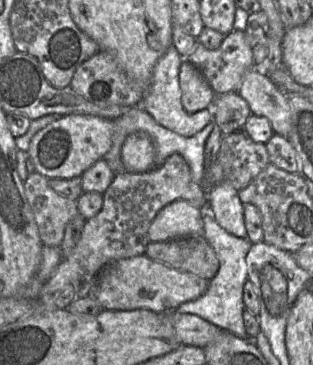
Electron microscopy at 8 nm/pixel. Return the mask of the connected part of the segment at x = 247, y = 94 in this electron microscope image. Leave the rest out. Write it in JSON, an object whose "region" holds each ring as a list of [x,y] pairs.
{"region":[[[260,68],[244,75],[238,93],[247,101],[252,114],[266,117],[275,134],[287,137],[291,130],[288,95],[280,90]]]}

